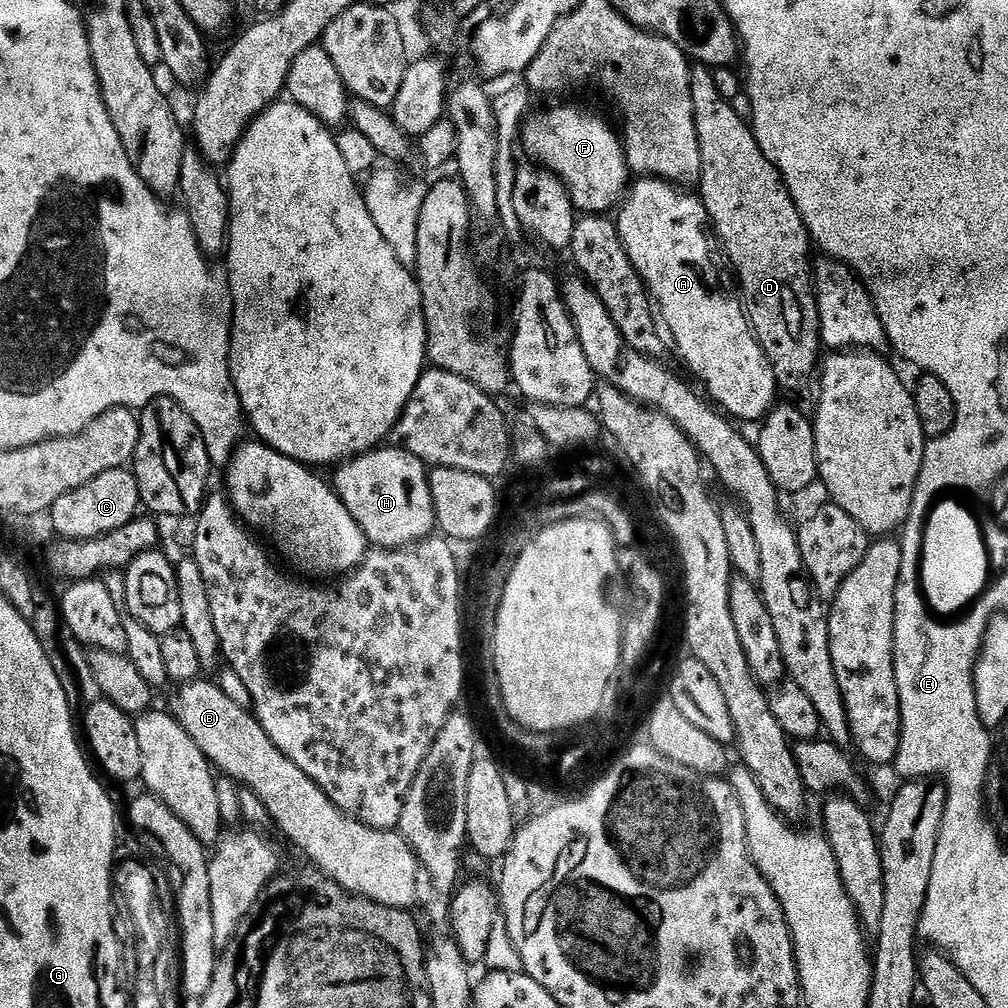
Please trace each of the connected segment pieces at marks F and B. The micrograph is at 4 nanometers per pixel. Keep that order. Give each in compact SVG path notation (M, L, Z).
M552 108L549 112L529 115L524 121L522 133L522 152L529 156L541 169L558 177L568 187L572 205L580 214L608 214L619 209L628 195L630 173L628 159L624 153L623 139L603 120L584 108Z
M201 678L179 685L172 696L170 712L186 730L186 734L194 738L198 750L202 750L213 769L229 776L238 785L254 790L254 794L262 798L262 806L266 806L272 824L280 827L281 834L302 855L309 856L316 863L313 865L329 880L341 884L347 892L365 896L366 899L387 908L411 909L415 900L417 903L418 893L422 888L422 869L416 851L404 841L399 831L383 832L345 814L334 802L330 802L328 795L305 772L298 770L298 766L294 766L294 762L286 758L286 754L282 754L282 750L278 750L278 746L274 746L274 742L270 742L270 734L262 730L262 726L249 709L235 704L227 694L222 694L219 683L212 681L211 684L208 680L211 679Z

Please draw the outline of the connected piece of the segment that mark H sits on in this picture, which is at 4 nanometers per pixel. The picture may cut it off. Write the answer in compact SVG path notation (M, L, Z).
M381 446L363 456L354 456L335 469L334 487L340 501L350 510L354 522L364 532L369 545L378 548L406 548L415 546L419 540L429 539L436 528L436 507L432 487L428 481L429 465L399 446Z

